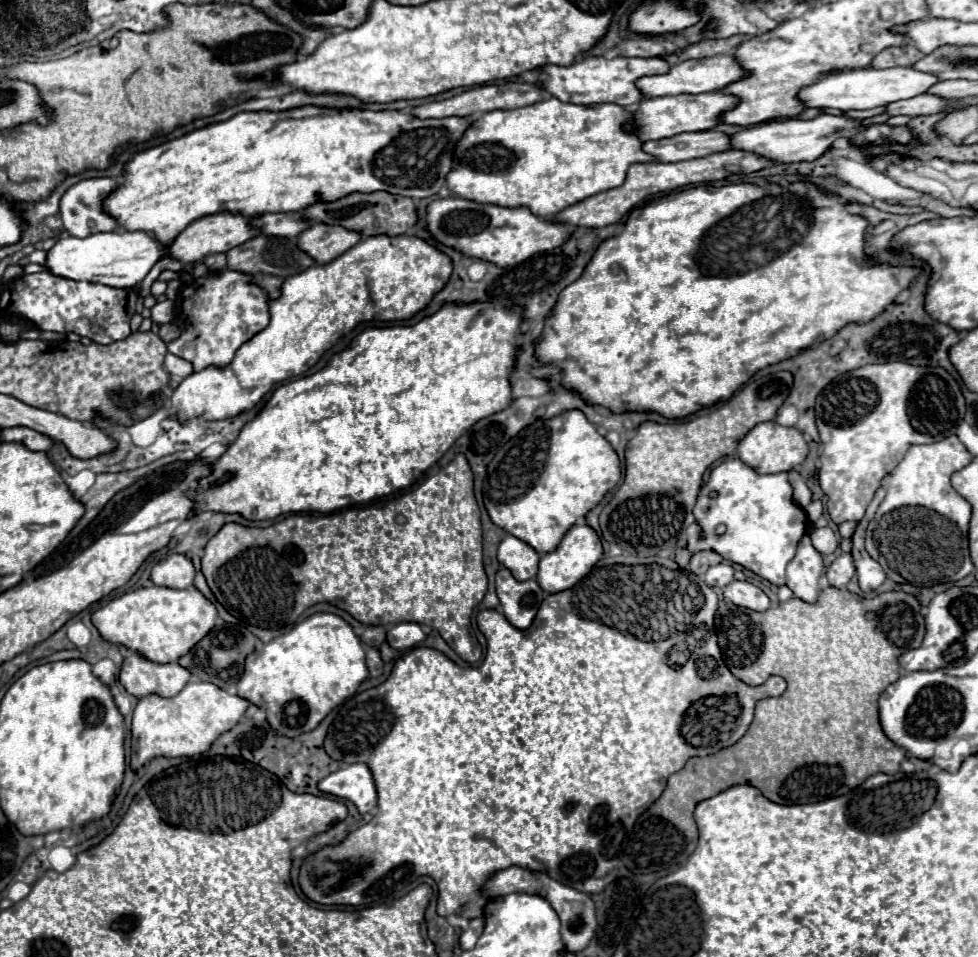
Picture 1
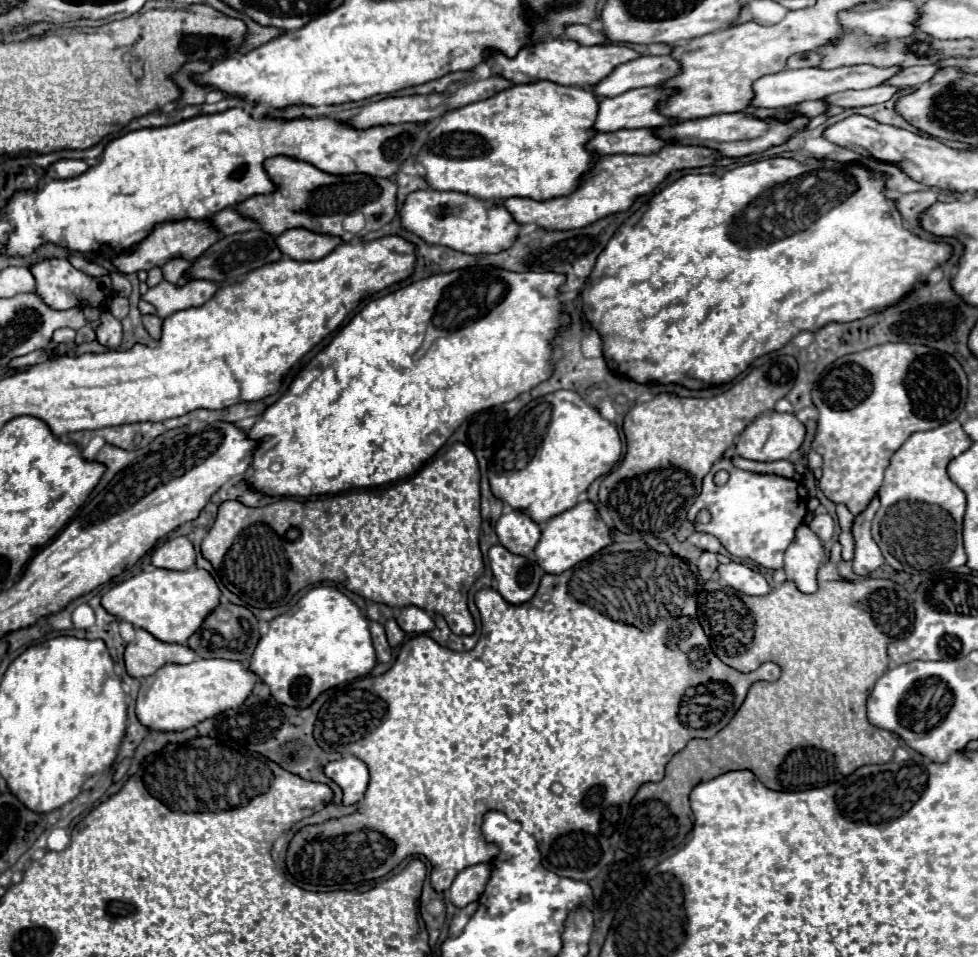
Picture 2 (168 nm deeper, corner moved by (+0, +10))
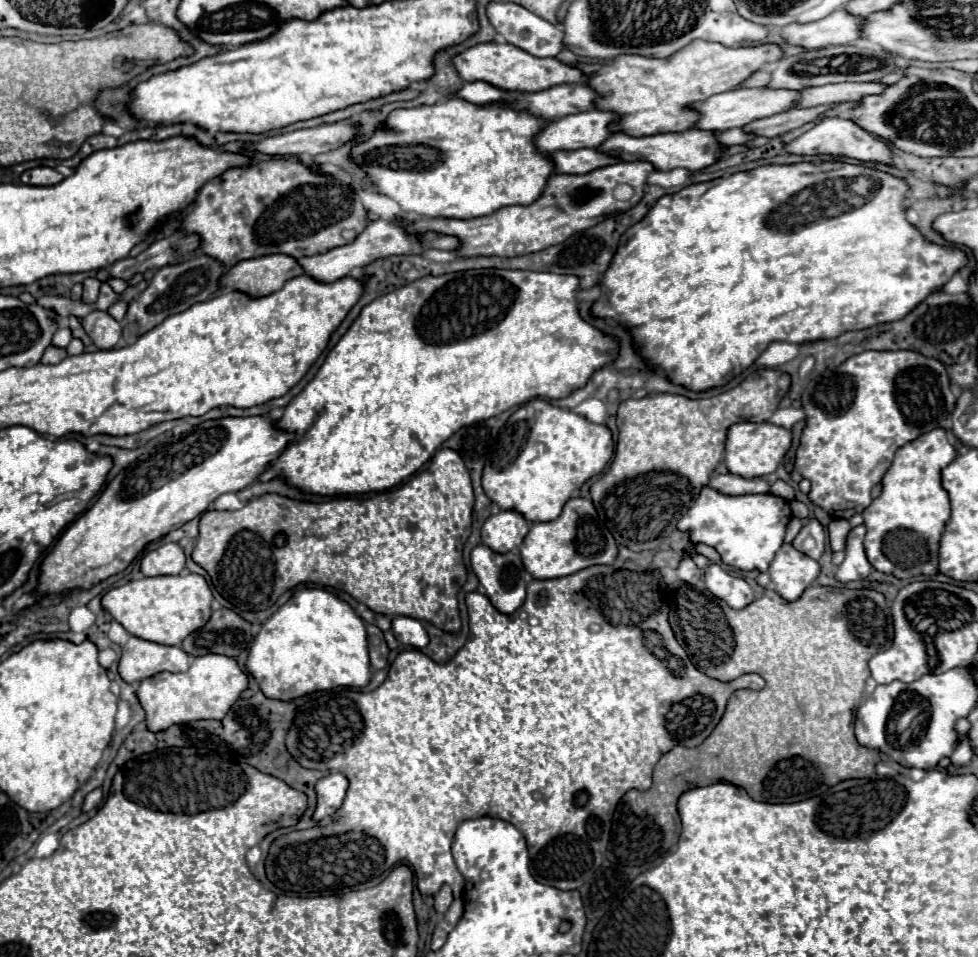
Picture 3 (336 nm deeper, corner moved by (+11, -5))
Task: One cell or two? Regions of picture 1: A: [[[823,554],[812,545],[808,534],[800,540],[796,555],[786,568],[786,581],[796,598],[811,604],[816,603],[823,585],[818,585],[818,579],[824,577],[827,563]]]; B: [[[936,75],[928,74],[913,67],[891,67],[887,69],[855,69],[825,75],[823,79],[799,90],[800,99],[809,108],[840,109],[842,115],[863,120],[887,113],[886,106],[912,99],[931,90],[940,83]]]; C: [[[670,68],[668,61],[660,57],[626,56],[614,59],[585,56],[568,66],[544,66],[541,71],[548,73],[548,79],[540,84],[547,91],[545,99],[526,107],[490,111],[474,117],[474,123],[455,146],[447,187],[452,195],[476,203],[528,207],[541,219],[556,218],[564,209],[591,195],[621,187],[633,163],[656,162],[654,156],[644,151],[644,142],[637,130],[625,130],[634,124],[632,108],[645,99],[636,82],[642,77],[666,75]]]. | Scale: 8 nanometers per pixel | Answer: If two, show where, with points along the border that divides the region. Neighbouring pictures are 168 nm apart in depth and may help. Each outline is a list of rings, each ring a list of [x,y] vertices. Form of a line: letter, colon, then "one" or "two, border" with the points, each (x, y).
A: one
B: two, border (885, 106), (876, 106), (869, 109), (855, 108), (842, 112)
C: two, border (548, 95), (577, 104), (615, 102), (621, 106), (631, 108)

